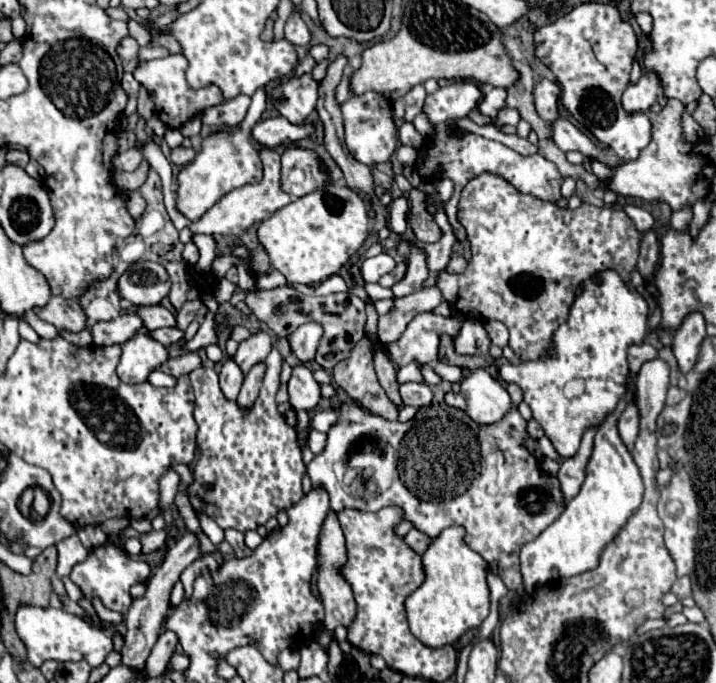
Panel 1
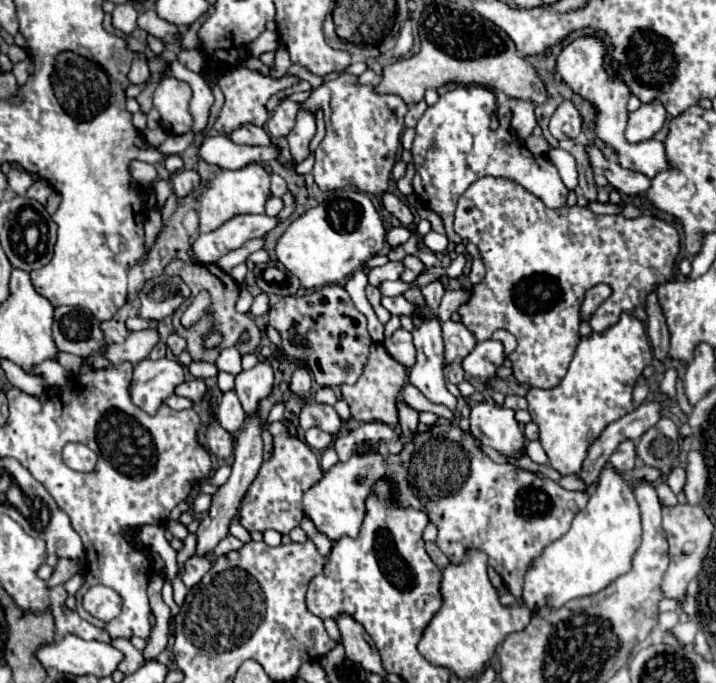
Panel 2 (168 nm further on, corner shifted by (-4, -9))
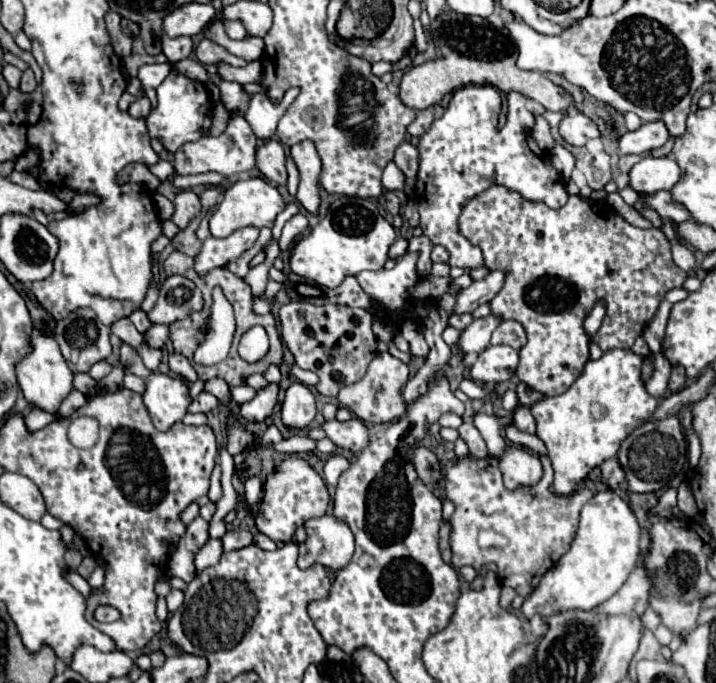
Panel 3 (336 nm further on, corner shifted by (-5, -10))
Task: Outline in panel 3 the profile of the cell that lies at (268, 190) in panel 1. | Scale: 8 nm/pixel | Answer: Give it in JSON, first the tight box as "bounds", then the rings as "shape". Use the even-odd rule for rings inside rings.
{"bounds":[194,227,260,275],"shape":[[[242,227],[224,239],[208,237],[202,243],[200,253],[194,257],[194,261],[196,261],[194,269],[200,275],[204,275],[206,271],[210,271],[214,267],[224,267],[228,261],[240,257],[246,249],[254,247],[258,233],[260,233],[258,227]]]}

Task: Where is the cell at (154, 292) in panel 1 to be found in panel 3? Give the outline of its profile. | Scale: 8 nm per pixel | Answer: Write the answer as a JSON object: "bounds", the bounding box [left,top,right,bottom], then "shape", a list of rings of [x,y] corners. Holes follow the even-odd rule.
{"bounds":[148,275,202,325],"shape":[[[172,275],[160,285],[158,301],[148,313],[148,319],[152,323],[170,325],[172,321],[184,319],[198,309],[202,309],[202,293],[198,287],[182,275]]]}

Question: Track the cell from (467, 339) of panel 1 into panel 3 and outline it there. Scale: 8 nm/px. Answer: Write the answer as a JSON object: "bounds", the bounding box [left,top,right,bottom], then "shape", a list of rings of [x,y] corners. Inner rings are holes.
{"bounds":[470,345,518,383],"shape":[[[506,345],[486,347],[474,365],[470,367],[470,377],[480,383],[502,383],[508,381],[518,365],[518,351]]]}

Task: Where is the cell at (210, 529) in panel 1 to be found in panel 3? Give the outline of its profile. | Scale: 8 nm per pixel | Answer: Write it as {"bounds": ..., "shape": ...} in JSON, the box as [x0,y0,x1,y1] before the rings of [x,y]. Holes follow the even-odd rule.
{"bounds":[208,465,222,501],"shape":[[[216,465],[216,469],[212,471],[212,485],[208,491],[208,499],[210,501],[218,501],[222,497],[222,487],[220,487],[220,465]]]}

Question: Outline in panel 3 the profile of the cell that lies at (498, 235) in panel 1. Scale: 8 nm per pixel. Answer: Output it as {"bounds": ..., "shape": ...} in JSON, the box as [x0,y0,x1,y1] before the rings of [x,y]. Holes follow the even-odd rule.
{"bounds":[458,185,688,397],"shape":[[[492,185],[492,187],[484,189],[482,193],[478,193],[476,197],[472,197],[472,199],[464,205],[462,215],[460,215],[460,219],[458,219],[458,229],[460,229],[460,233],[462,233],[472,245],[476,245],[476,247],[482,249],[484,261],[490,261],[490,263],[486,263],[486,267],[488,267],[490,271],[498,271],[498,269],[500,269],[500,271],[506,273],[506,277],[504,277],[504,287],[502,287],[502,289],[498,291],[498,295],[490,301],[490,309],[492,309],[492,315],[496,315],[500,321],[514,319],[514,321],[518,321],[518,323],[524,327],[524,331],[526,331],[526,335],[528,335],[528,343],[520,349],[520,363],[518,363],[516,375],[518,375],[518,379],[520,379],[522,383],[526,383],[530,389],[542,393],[544,397],[556,397],[556,395],[564,393],[564,391],[574,383],[574,379],[580,375],[584,363],[590,359],[588,341],[590,341],[592,337],[588,337],[588,335],[584,333],[582,321],[584,321],[584,317],[588,315],[588,311],[592,309],[592,305],[594,305],[598,299],[604,299],[604,301],[606,301],[606,313],[608,313],[608,315],[604,317],[604,321],[602,321],[602,327],[598,329],[598,333],[596,333],[596,337],[594,337],[596,343],[600,345],[600,349],[602,349],[602,351],[608,351],[608,349],[614,349],[614,347],[632,347],[634,341],[636,341],[636,337],[642,335],[642,331],[646,329],[646,325],[652,321],[652,317],[654,317],[654,313],[656,313],[656,309],[658,309],[658,305],[660,305],[660,301],[662,301],[662,297],[666,295],[666,291],[670,291],[672,287],[680,287],[680,285],[686,281],[686,277],[688,277],[686,271],[682,271],[682,269],[672,261],[670,243],[668,243],[666,235],[664,235],[660,229],[656,229],[656,227],[640,229],[640,227],[636,227],[636,225],[630,225],[626,219],[622,219],[622,217],[620,217],[616,211],[612,211],[608,205],[594,203],[594,201],[590,203],[588,199],[582,199],[582,197],[578,197],[578,195],[570,197],[564,207],[560,207],[560,209],[550,209],[550,207],[546,207],[546,205],[540,203],[540,201],[524,199],[520,193],[516,193],[516,191],[512,191],[512,189],[506,189],[506,187],[502,187],[502,185]]]}

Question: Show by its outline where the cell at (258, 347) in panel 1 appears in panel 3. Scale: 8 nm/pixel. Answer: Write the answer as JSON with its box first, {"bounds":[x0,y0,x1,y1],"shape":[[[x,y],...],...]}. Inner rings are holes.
{"bounds":[240,383,278,423],"shape":[[[268,383],[264,389],[256,391],[254,399],[240,405],[240,415],[250,423],[260,423],[272,415],[276,401],[278,401],[278,385]]]}

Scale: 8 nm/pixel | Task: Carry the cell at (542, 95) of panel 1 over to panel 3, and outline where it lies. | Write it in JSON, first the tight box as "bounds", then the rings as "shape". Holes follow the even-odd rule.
{"bounds":[560,107,600,145],"shape":[[[570,107],[568,111],[564,111],[564,117],[560,121],[560,135],[570,145],[584,145],[588,139],[600,137],[600,131],[590,117]]]}

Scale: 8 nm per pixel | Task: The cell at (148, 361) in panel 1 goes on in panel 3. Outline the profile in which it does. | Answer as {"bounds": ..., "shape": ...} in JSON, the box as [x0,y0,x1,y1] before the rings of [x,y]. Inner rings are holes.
{"bounds":[142,371,190,431],"shape":[[[152,371],[146,379],[146,389],[142,393],[144,407],[152,417],[152,423],[166,431],[174,423],[182,421],[190,405],[188,385],[182,377],[172,377],[160,371]]]}

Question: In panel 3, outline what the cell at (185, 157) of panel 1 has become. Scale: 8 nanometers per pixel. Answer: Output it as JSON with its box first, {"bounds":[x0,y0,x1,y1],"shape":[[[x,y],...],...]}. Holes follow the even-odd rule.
{"bounds":[172,189,200,229],"shape":[[[190,189],[178,191],[178,195],[174,199],[174,215],[172,215],[172,221],[180,229],[184,229],[190,223],[190,219],[194,215],[198,215],[198,213],[200,213],[200,199],[198,199],[198,195],[194,191],[190,191]]]}

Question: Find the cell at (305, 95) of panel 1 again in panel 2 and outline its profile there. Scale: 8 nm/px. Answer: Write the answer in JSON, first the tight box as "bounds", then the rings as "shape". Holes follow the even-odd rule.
{"bounds":[287,110,317,164],"shape":[[[301,110],[297,114],[297,124],[295,128],[291,130],[291,134],[287,136],[289,140],[289,148],[291,148],[291,156],[293,160],[299,164],[303,162],[307,156],[309,156],[309,142],[313,140],[317,132],[317,126],[315,126],[315,118],[311,112],[307,110]]]}

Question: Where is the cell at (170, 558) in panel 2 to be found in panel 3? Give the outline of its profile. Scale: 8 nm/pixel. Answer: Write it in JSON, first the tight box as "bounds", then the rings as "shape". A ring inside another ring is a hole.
{"bounds":[166,589,184,613],"shape":[[[170,589],[170,593],[166,595],[166,601],[168,601],[168,611],[174,613],[174,611],[182,605],[182,601],[184,601],[184,591],[180,591],[180,589]]]}

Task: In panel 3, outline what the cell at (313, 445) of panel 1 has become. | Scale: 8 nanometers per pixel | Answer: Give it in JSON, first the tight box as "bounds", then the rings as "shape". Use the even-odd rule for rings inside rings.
{"bounds":[324,453,350,485],"shape":[[[340,453],[330,455],[330,457],[326,459],[326,463],[324,463],[324,479],[326,479],[326,483],[328,483],[328,485],[336,485],[338,475],[340,475],[342,471],[346,471],[348,465],[350,465],[350,461],[348,461],[344,455],[340,455]]]}

